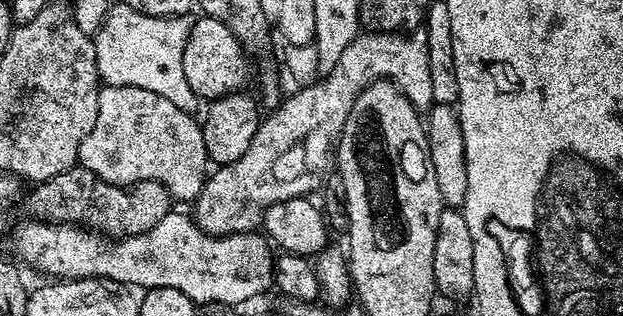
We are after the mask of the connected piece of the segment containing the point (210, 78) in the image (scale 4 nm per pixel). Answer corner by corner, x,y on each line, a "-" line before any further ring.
197,16
186,39
186,51
182,51
182,71
186,74
186,83
195,91
197,98
215,99
228,93
238,93
248,81
248,64
244,49
218,19

